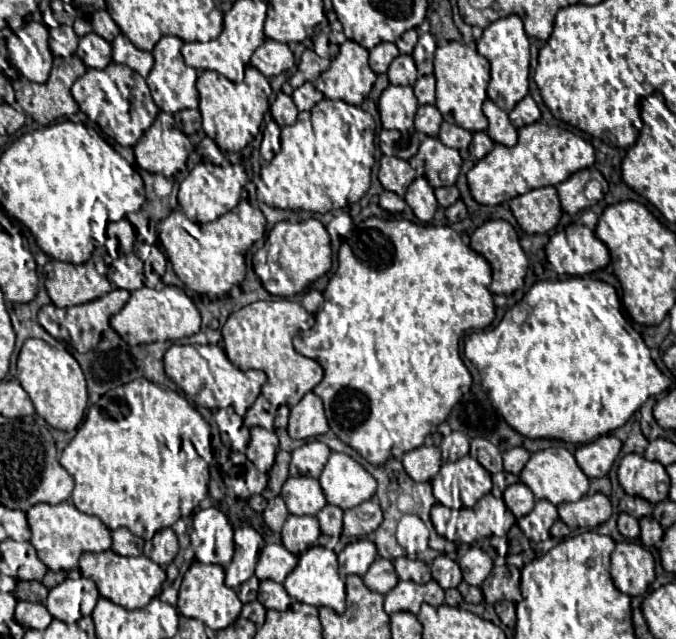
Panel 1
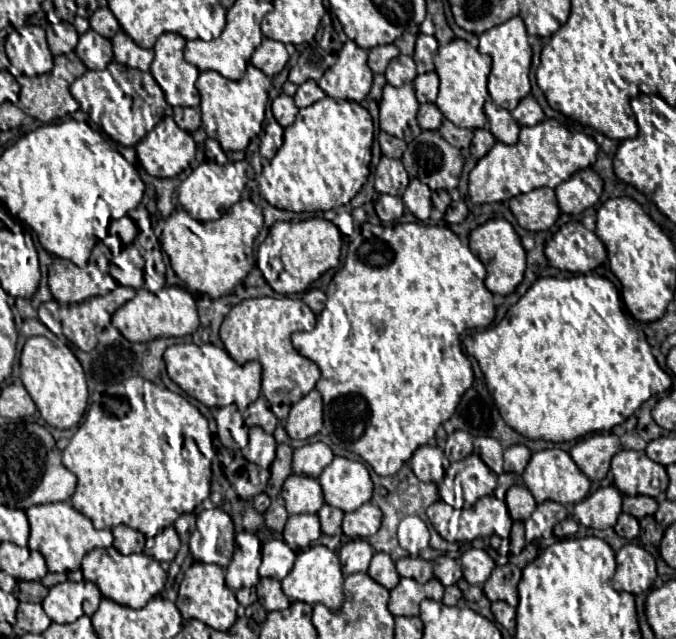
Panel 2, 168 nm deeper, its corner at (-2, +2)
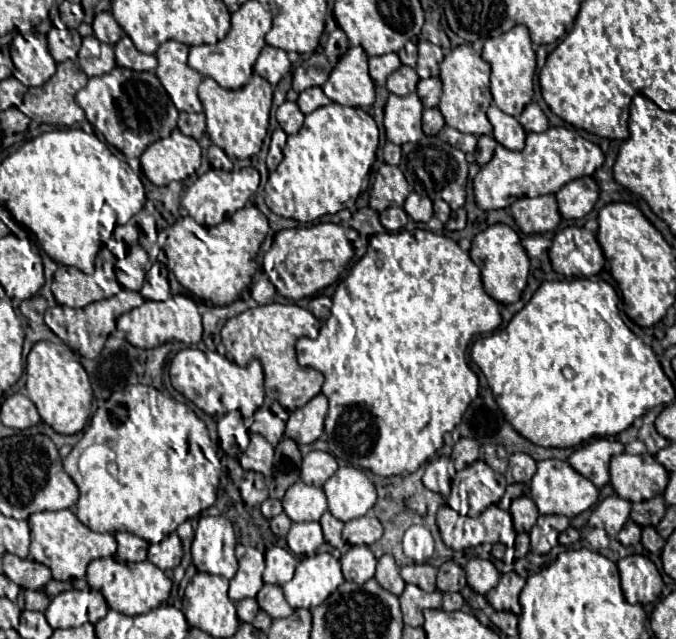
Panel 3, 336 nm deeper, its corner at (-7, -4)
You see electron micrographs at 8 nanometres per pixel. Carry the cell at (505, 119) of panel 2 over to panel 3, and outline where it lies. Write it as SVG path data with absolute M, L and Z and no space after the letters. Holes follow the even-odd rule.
M495 105L489 107L487 117L493 125L493 137L507 149L511 151L521 151L525 145L525 129L521 129L519 121L507 113L503 113L501 109L497 109Z

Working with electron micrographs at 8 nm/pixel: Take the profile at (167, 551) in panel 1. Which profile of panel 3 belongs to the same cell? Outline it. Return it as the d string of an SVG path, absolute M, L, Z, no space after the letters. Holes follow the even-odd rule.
M171 533L169 537L165 537L165 541L149 547L149 561L163 571L175 569L181 563L181 555L183 549L177 533Z

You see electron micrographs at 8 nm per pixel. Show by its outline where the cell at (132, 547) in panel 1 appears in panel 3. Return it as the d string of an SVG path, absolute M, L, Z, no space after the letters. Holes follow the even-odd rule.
M117 533L115 535L119 547L117 547L117 557L121 561L145 561L147 559L147 549L149 543L133 533Z

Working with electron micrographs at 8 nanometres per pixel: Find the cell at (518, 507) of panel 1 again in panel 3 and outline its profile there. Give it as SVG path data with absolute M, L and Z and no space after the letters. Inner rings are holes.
M517 497L513 503L511 503L511 517L513 517L513 525L515 525L515 531L517 533L529 533L531 527L535 525L537 517L539 517L539 511L537 511L537 505L533 503L531 497Z

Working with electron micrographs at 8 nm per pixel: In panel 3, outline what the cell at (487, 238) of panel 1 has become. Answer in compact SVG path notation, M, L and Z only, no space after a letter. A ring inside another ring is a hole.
M503 223L491 225L485 231L477 233L473 239L473 247L469 251L473 263L481 269L483 275L483 287L487 291L487 295L491 295L495 301L499 303L515 303L525 285L527 285L527 275L529 275L529 255L525 253L519 235Z

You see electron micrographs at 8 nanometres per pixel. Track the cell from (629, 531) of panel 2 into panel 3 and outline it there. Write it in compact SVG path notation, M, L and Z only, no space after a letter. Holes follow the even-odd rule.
M629 519L629 521L623 525L623 529L619 531L617 539L619 539L625 547L633 547L633 545L637 545L637 543L641 541L641 527Z

